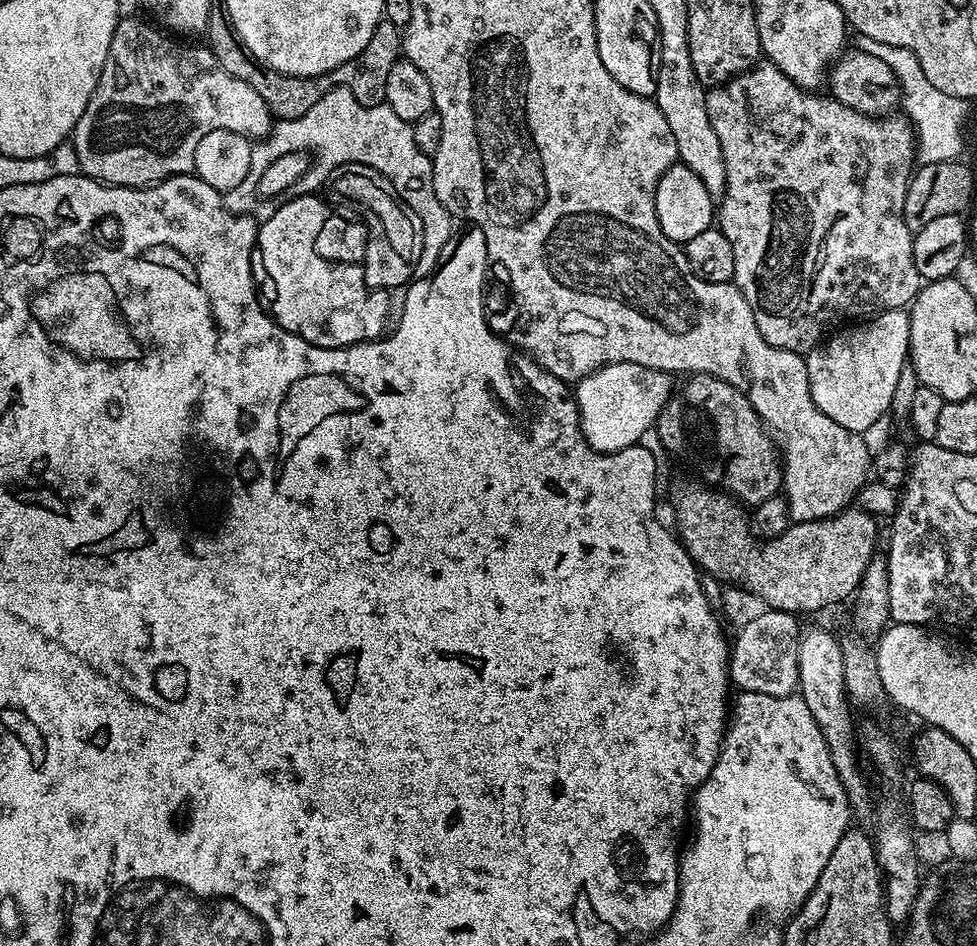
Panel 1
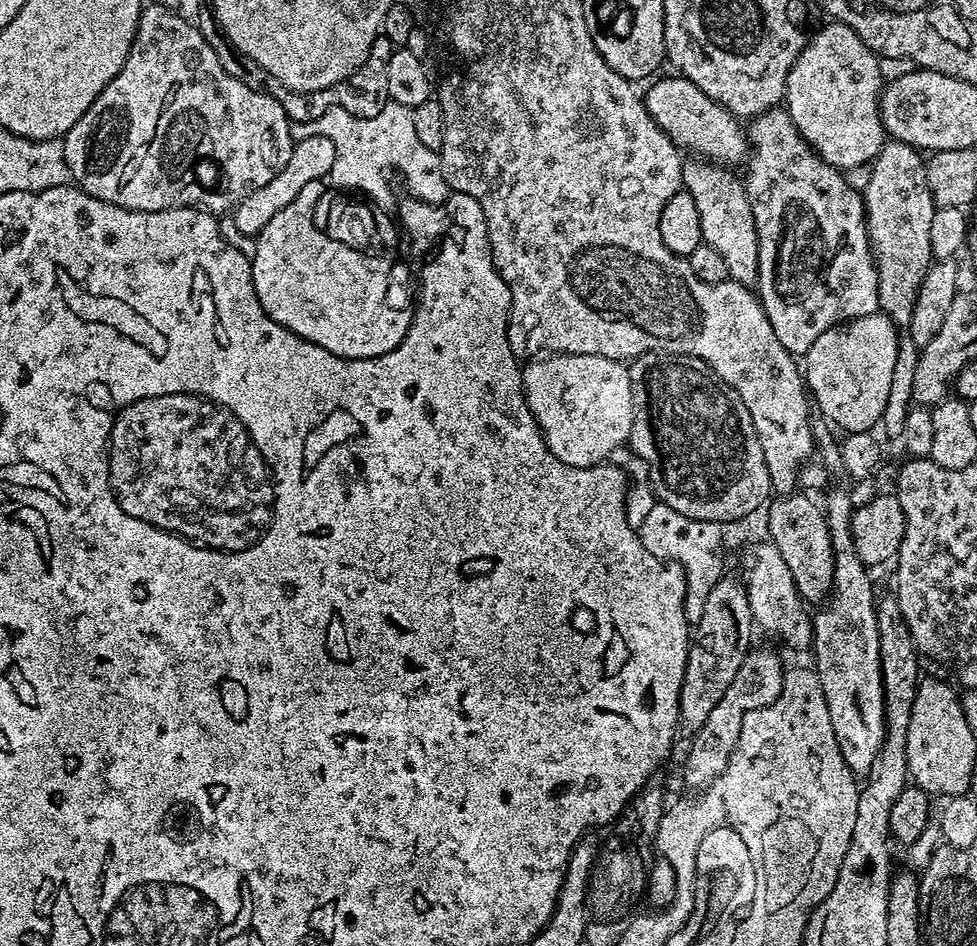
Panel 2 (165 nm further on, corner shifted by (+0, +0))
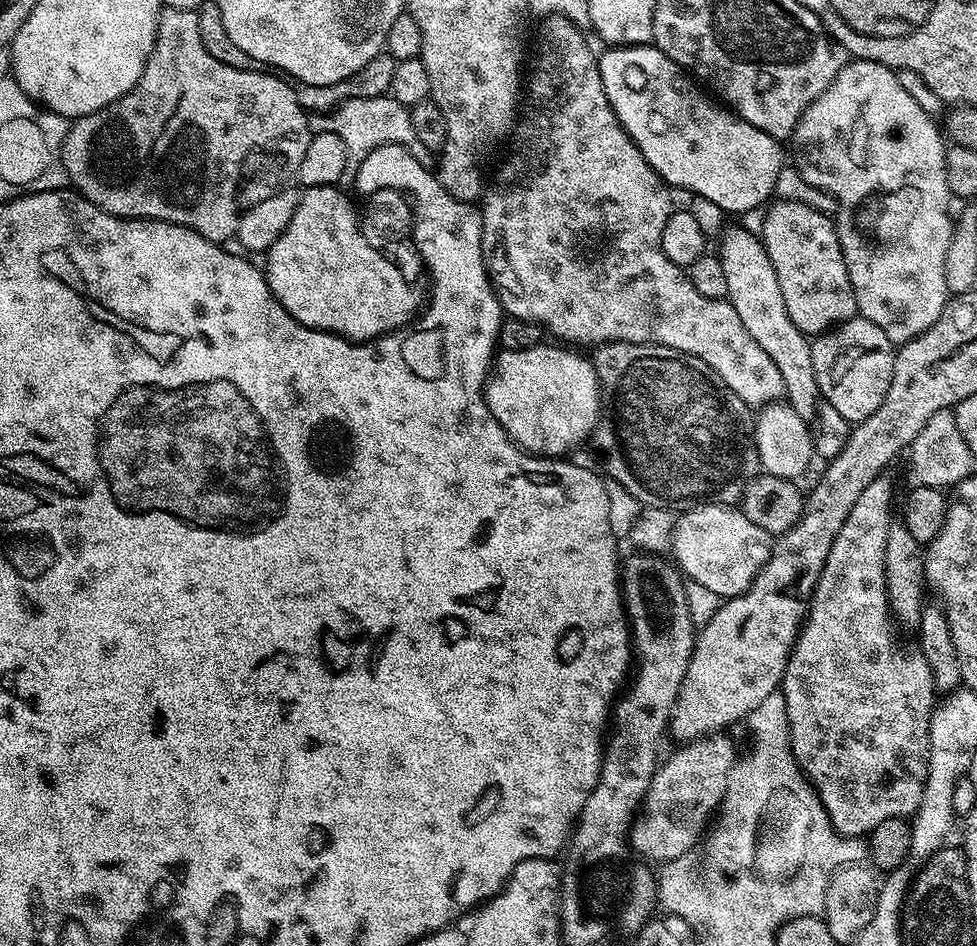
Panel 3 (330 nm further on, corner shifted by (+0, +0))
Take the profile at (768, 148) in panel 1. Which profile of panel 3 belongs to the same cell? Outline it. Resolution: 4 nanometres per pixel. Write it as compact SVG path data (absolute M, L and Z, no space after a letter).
M808 202L776 203L767 209L768 213L763 213L762 239L770 262L778 274L778 286L782 286L782 298L786 302L790 322L794 322L794 326L798 326L798 330L805 334L823 334L833 326L853 319L857 315L856 299L833 217L823 216L818 209L811 208Z

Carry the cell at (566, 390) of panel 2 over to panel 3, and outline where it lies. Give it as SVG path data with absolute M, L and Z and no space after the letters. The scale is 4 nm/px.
M540 344L537 348L516 348L513 352L501 351L495 357L494 367L484 385L484 401L490 414L506 430L506 434L525 452L543 454L549 458L560 458L581 447L584 439L593 435L596 419L600 417L600 383L596 381L596 371L589 359L567 352L567 347L547 348Z

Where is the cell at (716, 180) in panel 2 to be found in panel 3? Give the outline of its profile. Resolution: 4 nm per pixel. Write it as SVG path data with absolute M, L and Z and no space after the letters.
M740 226L729 232L728 230L729 228L719 237L721 246L718 249L726 274L726 299L734 306L738 318L742 318L742 326L746 326L750 338L754 338L754 342L758 342L758 346L762 346L762 350L770 354L770 362L778 366L778 374L782 374L786 403L792 407L794 414L798 414L798 418L803 420L815 421L822 397L814 374L809 337L800 332L794 322L790 322L790 314L782 298L782 286L778 286L778 274L770 262L763 239Z

